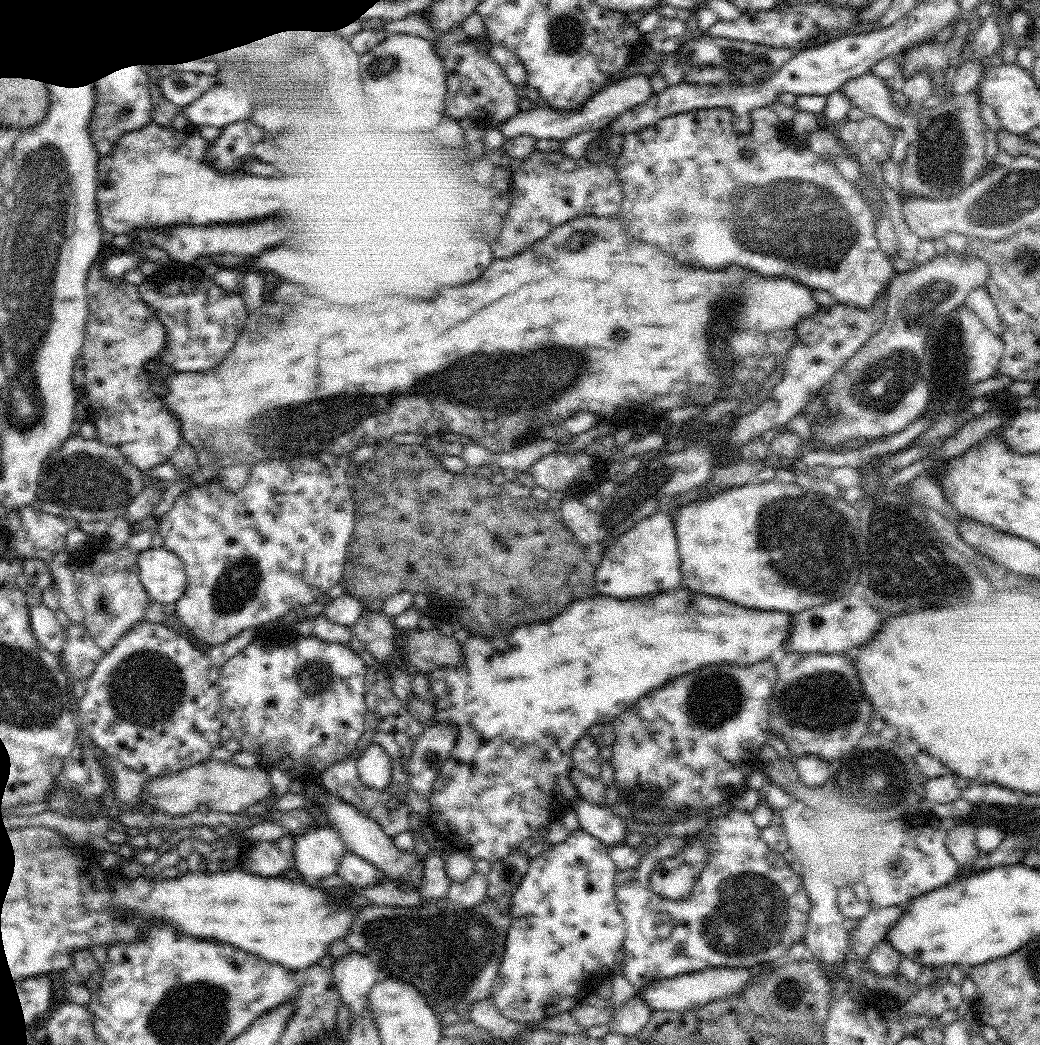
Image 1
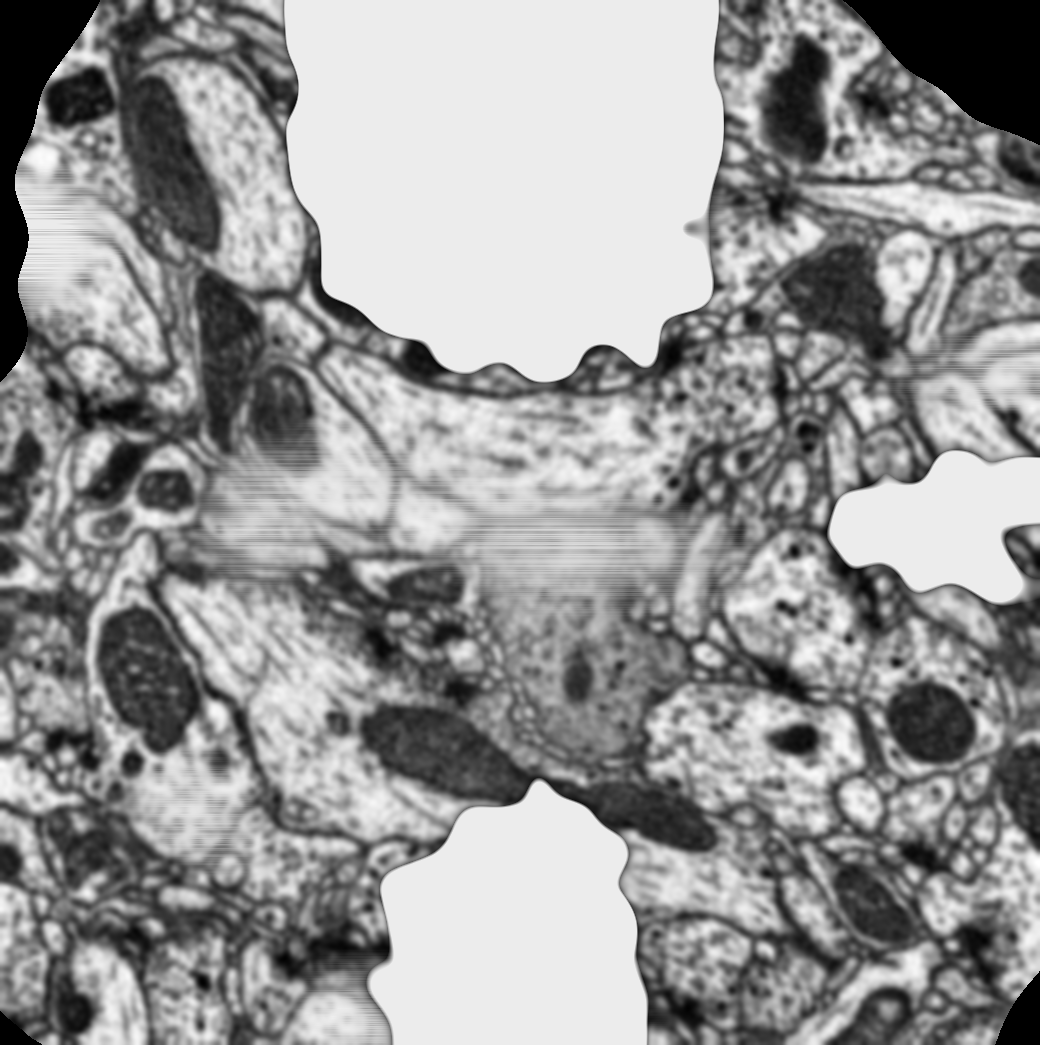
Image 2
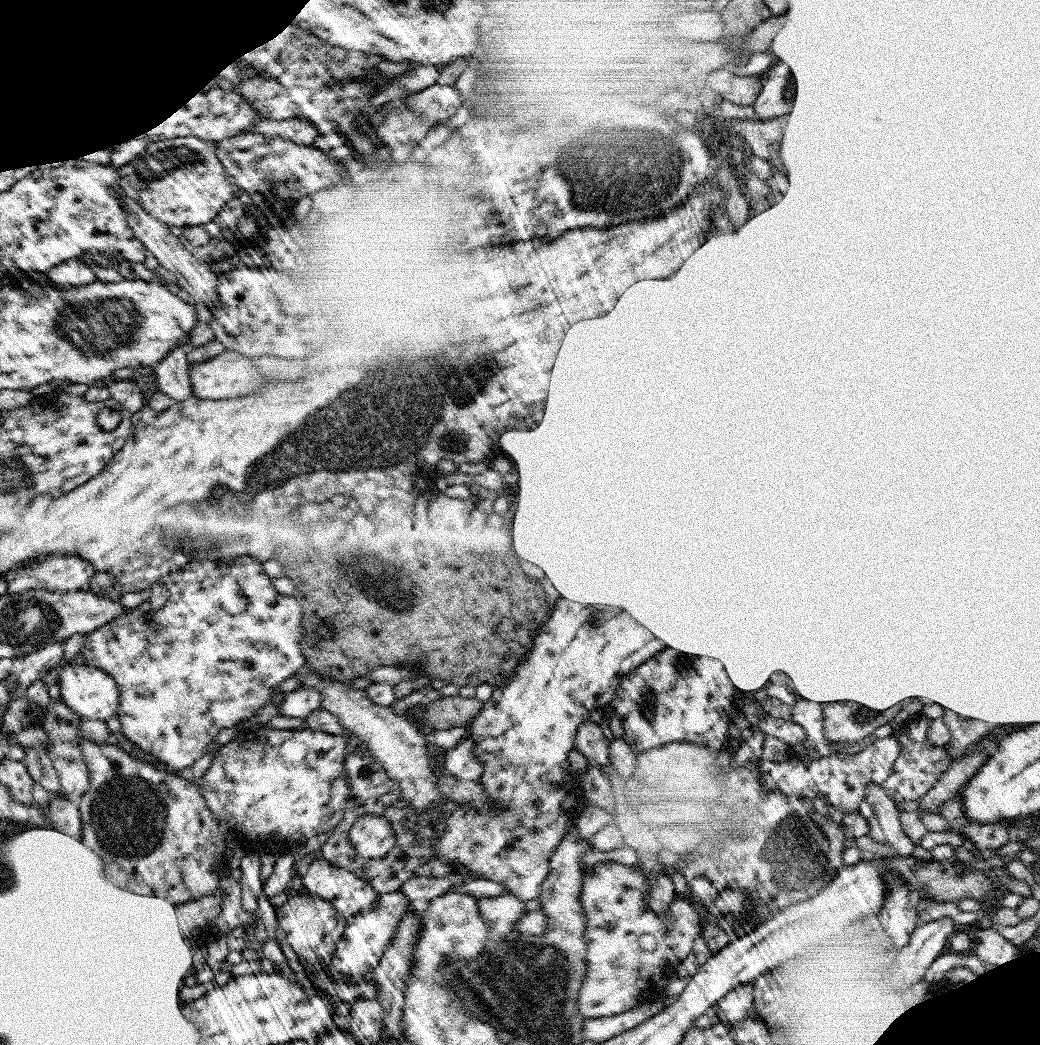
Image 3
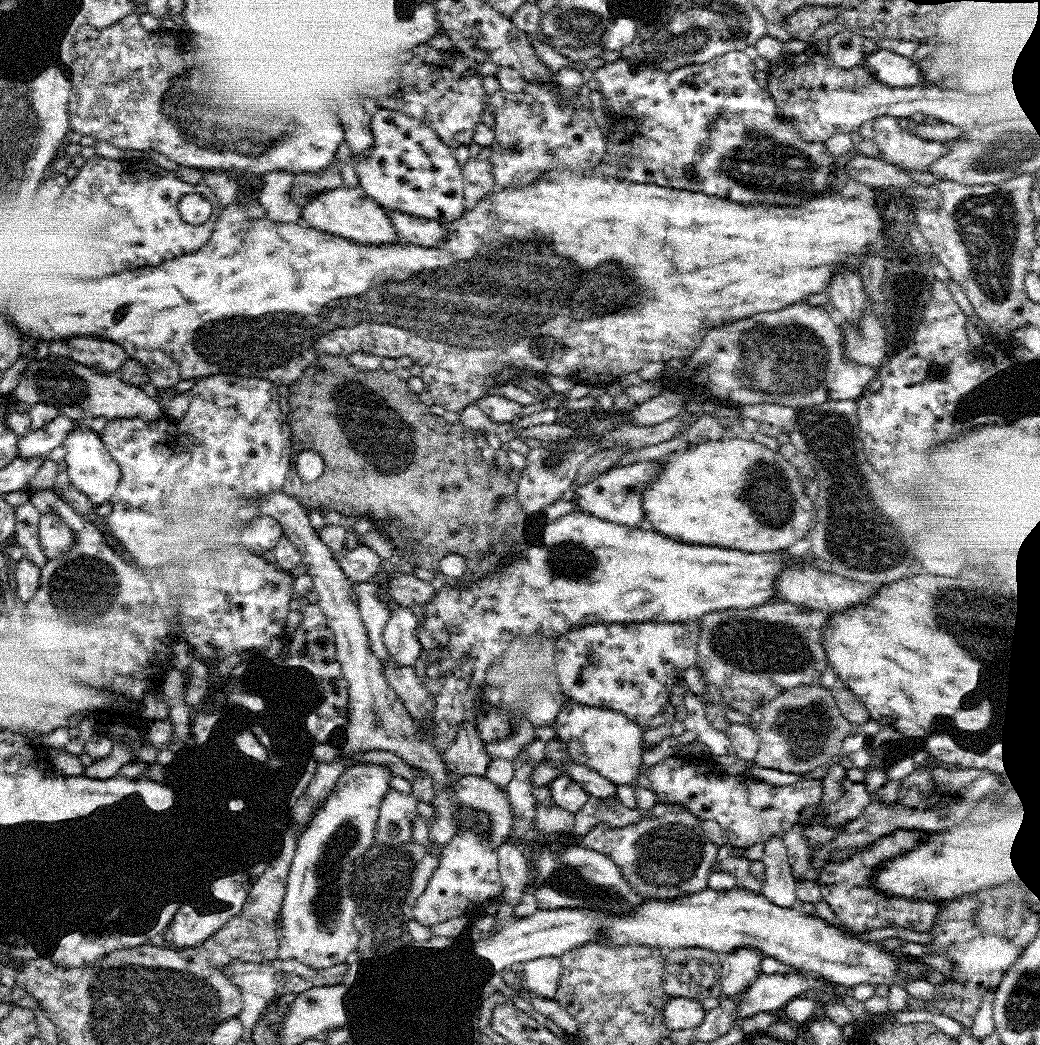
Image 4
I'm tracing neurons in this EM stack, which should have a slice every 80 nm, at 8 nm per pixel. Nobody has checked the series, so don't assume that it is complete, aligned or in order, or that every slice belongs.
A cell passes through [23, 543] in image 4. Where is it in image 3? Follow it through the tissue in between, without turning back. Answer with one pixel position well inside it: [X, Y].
[42, 769]

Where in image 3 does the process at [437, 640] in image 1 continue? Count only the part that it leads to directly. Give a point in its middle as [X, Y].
[448, 713]

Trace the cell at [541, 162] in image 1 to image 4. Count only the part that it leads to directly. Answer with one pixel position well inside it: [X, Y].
[534, 132]

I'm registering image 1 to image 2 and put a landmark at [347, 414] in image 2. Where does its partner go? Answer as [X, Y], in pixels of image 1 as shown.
[755, 602]

